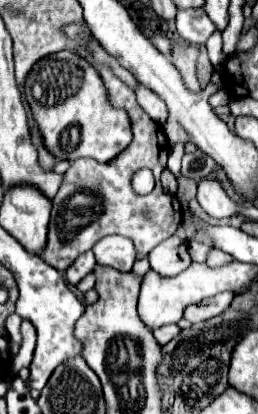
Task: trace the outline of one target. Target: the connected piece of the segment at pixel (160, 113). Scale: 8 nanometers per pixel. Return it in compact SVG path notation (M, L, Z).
M142 84L138 86L140 92L136 92L138 96L138 104L146 110L146 114L150 114L152 120L156 120L160 126L166 122L166 116L168 116L168 110L166 110L166 104L154 94L150 92L148 88L144 88Z

